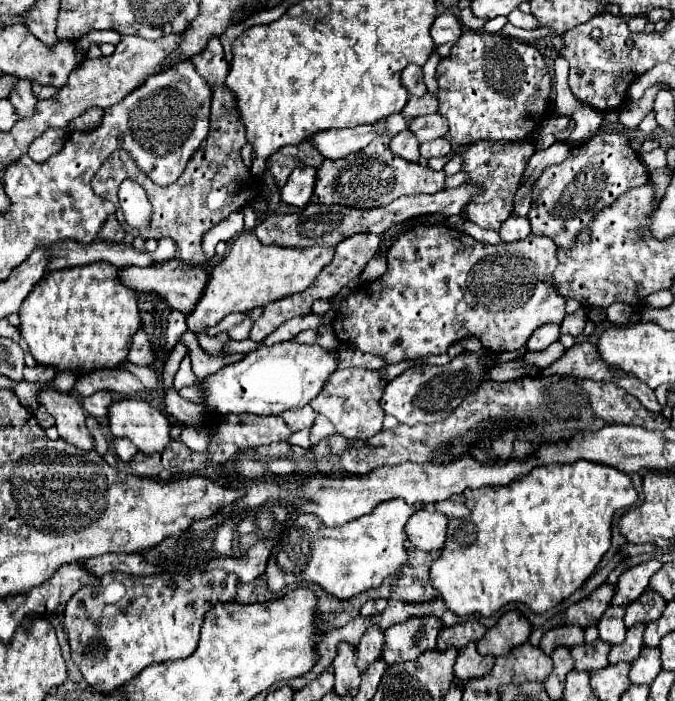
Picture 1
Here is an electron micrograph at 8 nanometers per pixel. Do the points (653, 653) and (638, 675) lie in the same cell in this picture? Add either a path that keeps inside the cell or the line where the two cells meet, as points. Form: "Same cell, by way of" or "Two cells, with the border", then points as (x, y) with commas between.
Same cell, by way of (646, 665)

